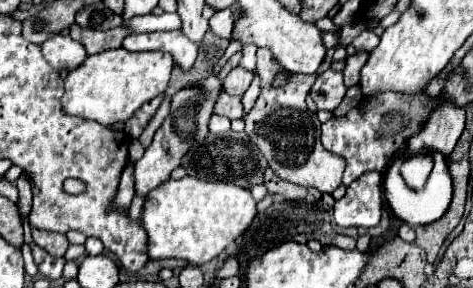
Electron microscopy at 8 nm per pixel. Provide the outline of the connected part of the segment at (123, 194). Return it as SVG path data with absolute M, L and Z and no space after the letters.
M129 165L123 170L123 174L119 178L119 190L111 202L111 210L123 210L125 206L131 204L133 194L135 194L133 170L134 165Z

